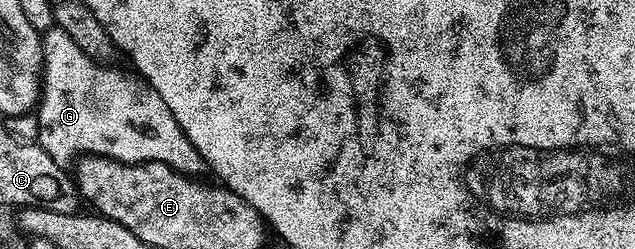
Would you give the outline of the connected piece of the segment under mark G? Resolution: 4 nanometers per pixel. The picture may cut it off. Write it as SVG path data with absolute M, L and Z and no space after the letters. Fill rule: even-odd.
M56 25L49 27L48 30L42 32L41 36L42 94L37 107L37 119L39 125L36 140L38 146L42 147L57 164L66 166L68 164L67 161L70 158L71 161L76 155L86 154L103 155L119 160L119 155L117 155L117 135L127 135L127 125L159 125L159 121L175 121L174 114L171 113L171 109L168 108L167 104L163 102L163 97L155 94L145 80L136 77L131 71L129 73L115 67L107 67L105 69L99 67L96 64L98 62L93 60L92 56L83 53L83 49L80 49L79 45L76 45L75 41L71 40L71 37L67 36L67 33L64 33L63 29L59 29Z

